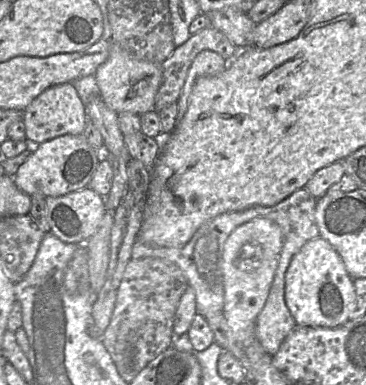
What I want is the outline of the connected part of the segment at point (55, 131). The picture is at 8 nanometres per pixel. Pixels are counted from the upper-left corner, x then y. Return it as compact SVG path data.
M71 82L58 84L43 91L24 109L23 121L27 139L41 144L66 134L82 134L87 124L86 107Z

